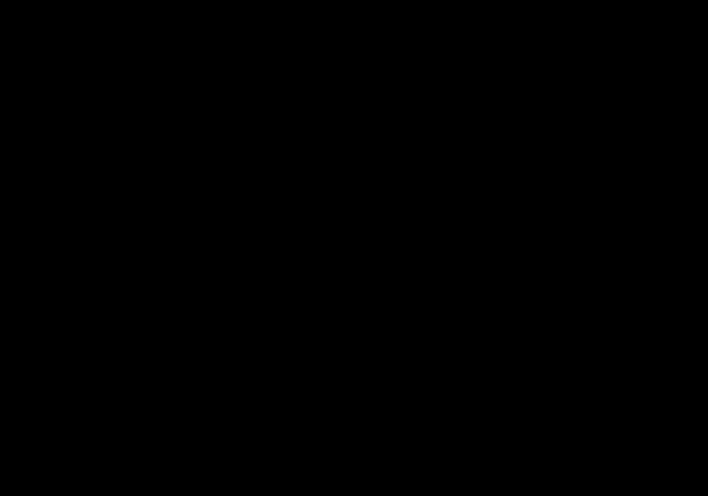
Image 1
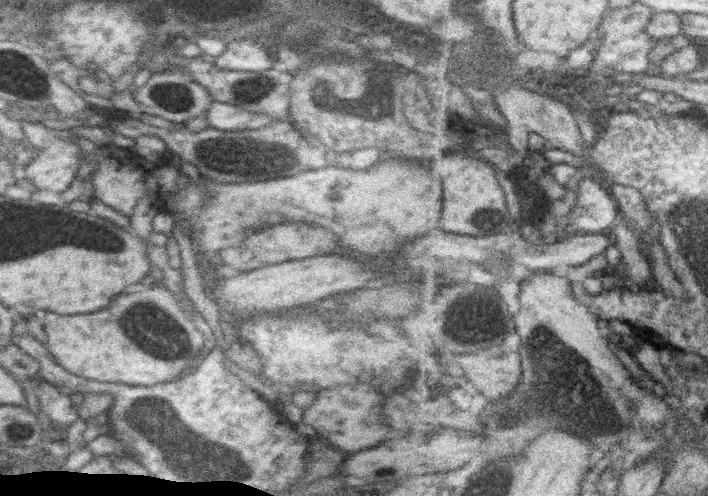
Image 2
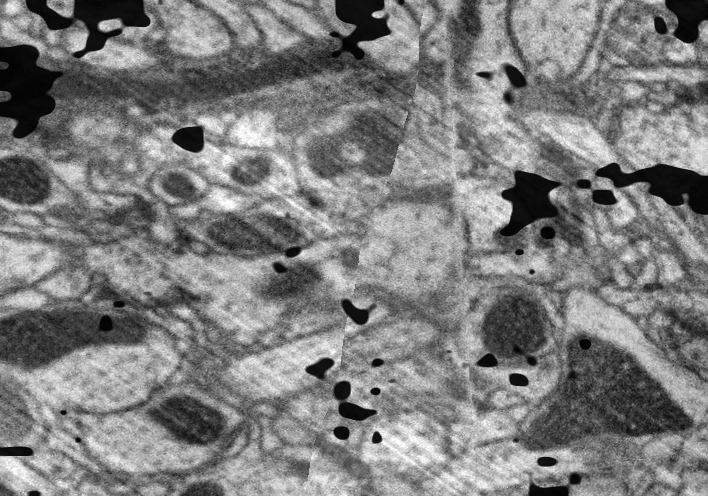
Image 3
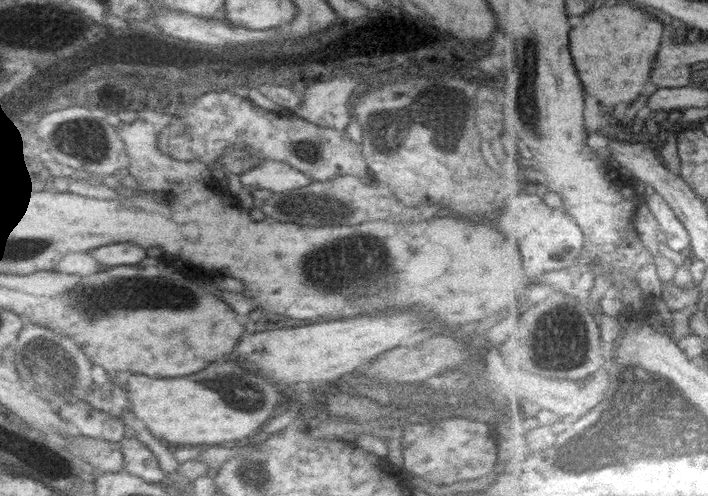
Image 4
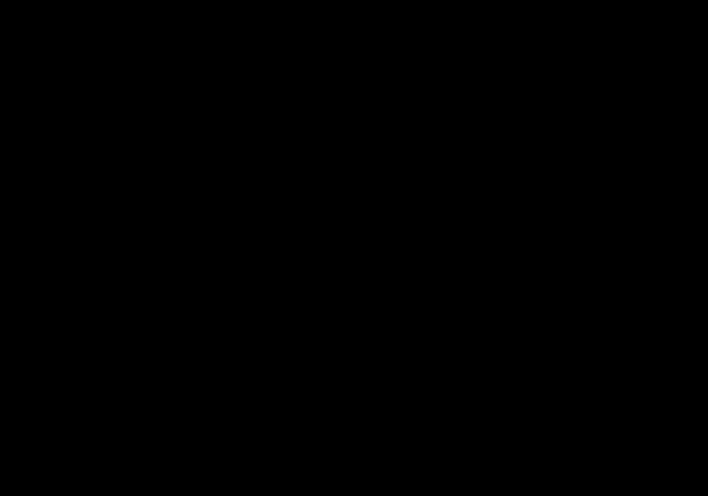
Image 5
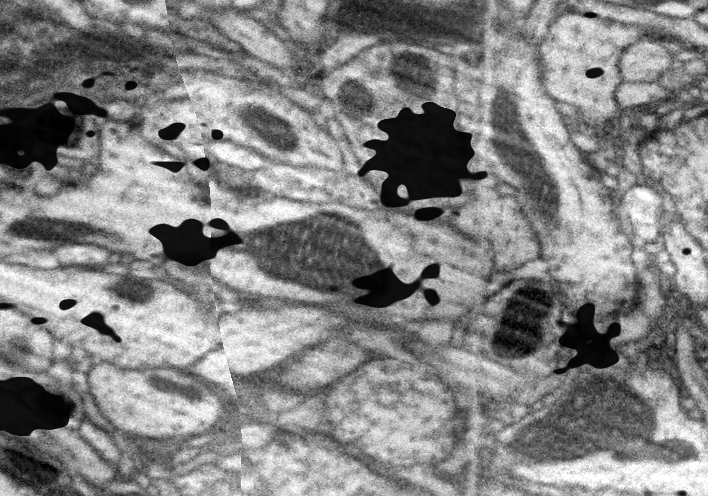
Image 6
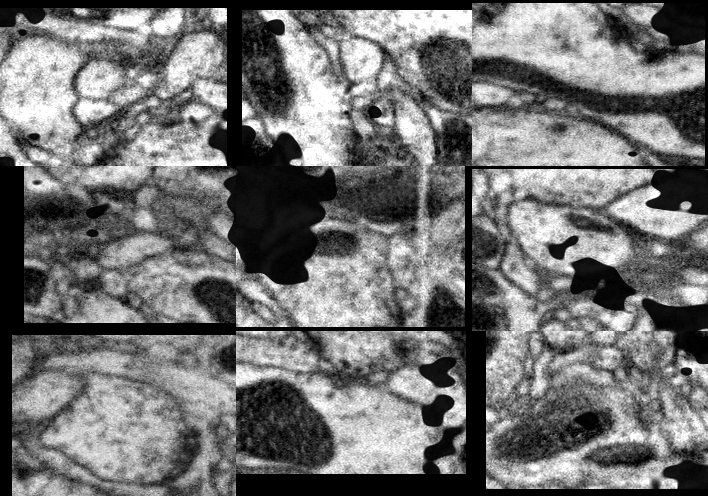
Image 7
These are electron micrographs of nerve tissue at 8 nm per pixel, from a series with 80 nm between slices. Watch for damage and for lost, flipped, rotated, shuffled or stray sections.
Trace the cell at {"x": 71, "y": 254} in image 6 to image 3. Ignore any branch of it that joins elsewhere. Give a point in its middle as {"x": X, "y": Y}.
{"x": 72, "y": 283}

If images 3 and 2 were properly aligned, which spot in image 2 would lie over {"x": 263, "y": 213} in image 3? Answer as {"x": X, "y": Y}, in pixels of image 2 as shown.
{"x": 252, "y": 137}

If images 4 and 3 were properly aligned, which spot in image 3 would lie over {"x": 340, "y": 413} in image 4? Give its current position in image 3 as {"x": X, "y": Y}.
{"x": 290, "y": 437}

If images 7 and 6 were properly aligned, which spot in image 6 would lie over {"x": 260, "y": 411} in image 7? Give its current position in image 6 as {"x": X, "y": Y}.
{"x": 317, "y": 247}

